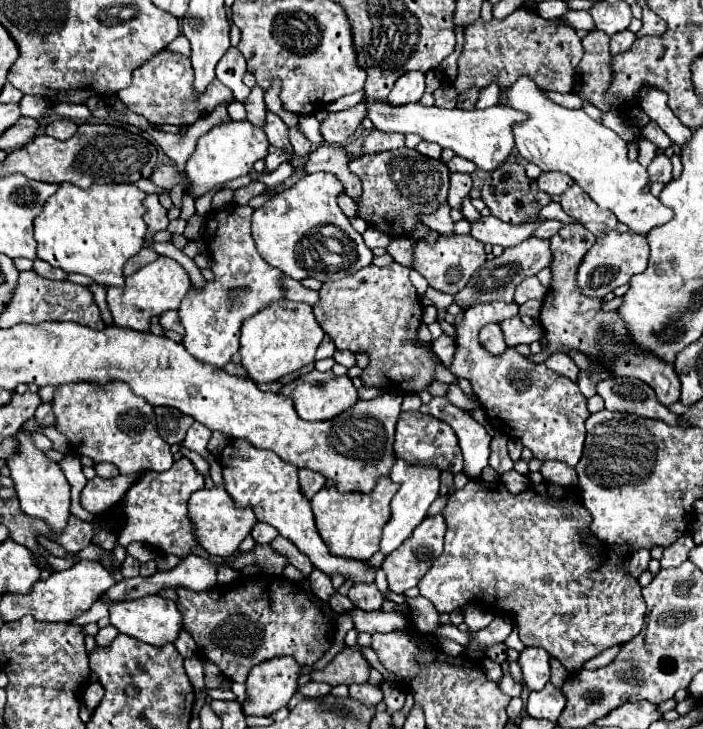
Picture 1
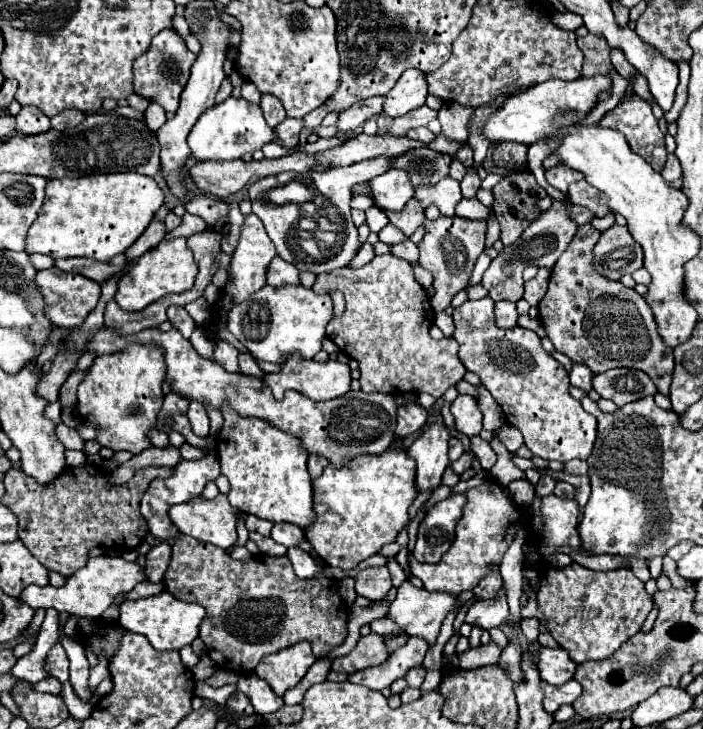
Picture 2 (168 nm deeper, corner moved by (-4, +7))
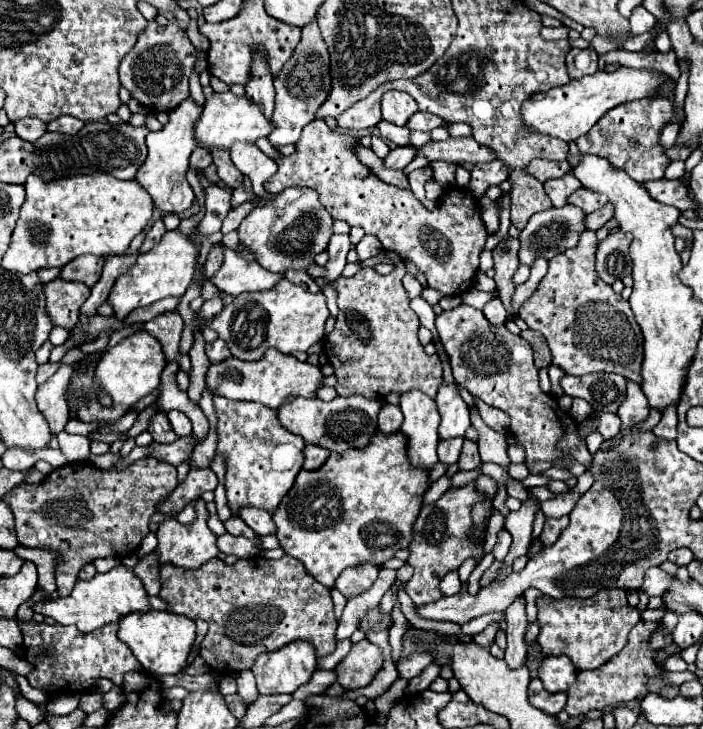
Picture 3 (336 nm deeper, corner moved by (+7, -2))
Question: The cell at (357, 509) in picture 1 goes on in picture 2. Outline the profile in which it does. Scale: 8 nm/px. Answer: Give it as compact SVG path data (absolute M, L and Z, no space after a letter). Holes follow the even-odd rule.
M391 446L389 450L385 450L379 456L359 456L341 468L335 468L329 464L325 468L323 476L319 476L313 482L313 502L315 502L317 520L307 530L305 536L313 544L315 552L323 558L323 562L327 562L329 566L351 570L361 560L377 554L383 544L395 542L399 530L409 520L407 510L415 498L417 498L415 462L411 458L407 458L405 450L397 450L395 446Z

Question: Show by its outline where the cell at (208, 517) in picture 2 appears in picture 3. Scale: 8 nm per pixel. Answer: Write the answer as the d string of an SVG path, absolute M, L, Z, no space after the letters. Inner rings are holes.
M202 499L196 501L196 513L198 513L198 517L192 525L176 523L176 519L168 519L168 521L160 523L160 529L156 533L158 547L154 549L154 553L158 553L158 565L160 567L162 565L174 565L174 567L196 569L196 567L204 565L206 561L214 559L218 555L216 535L208 527L208 511L206 511L206 503Z

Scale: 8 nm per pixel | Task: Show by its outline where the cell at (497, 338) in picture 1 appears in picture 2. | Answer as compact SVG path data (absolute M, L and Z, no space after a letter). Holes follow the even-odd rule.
M497 302L495 304L495 324L501 326L503 330L511 328L511 326L517 326L517 308L513 302Z

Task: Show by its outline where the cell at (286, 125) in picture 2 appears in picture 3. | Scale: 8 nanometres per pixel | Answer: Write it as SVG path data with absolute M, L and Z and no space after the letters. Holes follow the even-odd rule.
M316 21L302 29L302 39L296 45L296 51L292 53L292 59L284 63L280 75L274 75L274 89L276 89L276 107L272 113L274 131L268 135L268 139L272 145L296 143L300 139L302 129L316 117L320 103L324 103L328 91L332 89L328 49Z

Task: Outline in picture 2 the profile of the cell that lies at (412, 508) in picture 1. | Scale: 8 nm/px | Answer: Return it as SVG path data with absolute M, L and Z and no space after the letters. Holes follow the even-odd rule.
M419 394L419 404L429 410L427 430L407 448L407 456L417 462L415 484L419 494L423 494L441 486L443 472L449 464L449 458L447 458L449 432L443 428L441 418L431 416L431 406L435 404L433 396Z

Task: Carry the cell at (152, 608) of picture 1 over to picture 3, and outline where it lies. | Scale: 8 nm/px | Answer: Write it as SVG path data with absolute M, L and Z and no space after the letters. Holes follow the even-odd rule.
M172 611L132 613L120 619L118 637L130 647L130 651L142 663L144 671L148 671L150 675L164 675L164 673L176 675L188 663L188 655L196 639L196 625L192 619L184 615L176 615Z

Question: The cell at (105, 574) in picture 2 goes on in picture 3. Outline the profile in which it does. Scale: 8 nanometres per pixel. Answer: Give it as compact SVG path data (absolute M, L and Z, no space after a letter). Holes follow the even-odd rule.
M116 565L108 573L96 573L94 579L90 581L76 581L68 597L36 603L32 609L46 617L52 617L60 625L76 625L80 631L90 633L100 629L102 625L118 623L118 619L122 619L128 613L136 613L136 611L146 613L150 611L150 603L148 603L148 593L142 581L134 575L134 571L124 565Z

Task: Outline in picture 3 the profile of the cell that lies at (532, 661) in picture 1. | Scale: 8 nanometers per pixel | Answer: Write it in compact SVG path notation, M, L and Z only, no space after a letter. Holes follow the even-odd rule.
M548 657L542 661L538 677L550 693L568 691L568 687L576 681L576 669L568 657Z

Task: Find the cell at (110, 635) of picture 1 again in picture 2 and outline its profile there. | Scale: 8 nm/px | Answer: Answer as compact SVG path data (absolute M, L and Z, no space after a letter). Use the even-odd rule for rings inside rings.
M99 652L97 658L99 658L99 662L97 662L97 666L91 668L91 676L89 676L91 690L95 690L99 686L99 682L109 676L109 670L107 670L107 654L105 652Z

